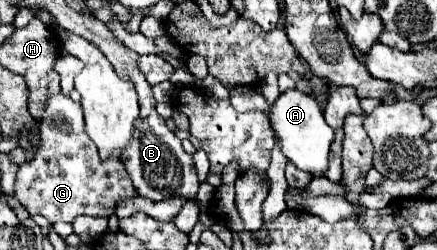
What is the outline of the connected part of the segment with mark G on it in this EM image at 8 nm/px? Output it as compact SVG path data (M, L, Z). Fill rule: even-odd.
M62 93L52 95L40 119L40 147L36 149L36 157L18 169L16 179L16 199L26 207L30 217L40 213L50 223L72 223L80 215L110 217L120 199L136 195L120 159L106 159L100 165L98 149L84 133L80 103Z

